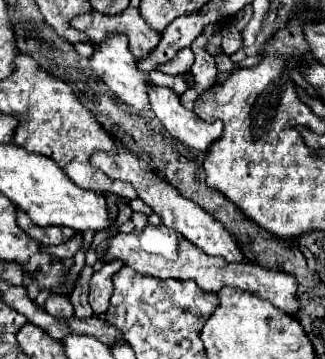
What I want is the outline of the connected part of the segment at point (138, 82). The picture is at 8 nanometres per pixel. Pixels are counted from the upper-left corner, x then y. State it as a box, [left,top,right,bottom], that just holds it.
[88,33,150,111]

